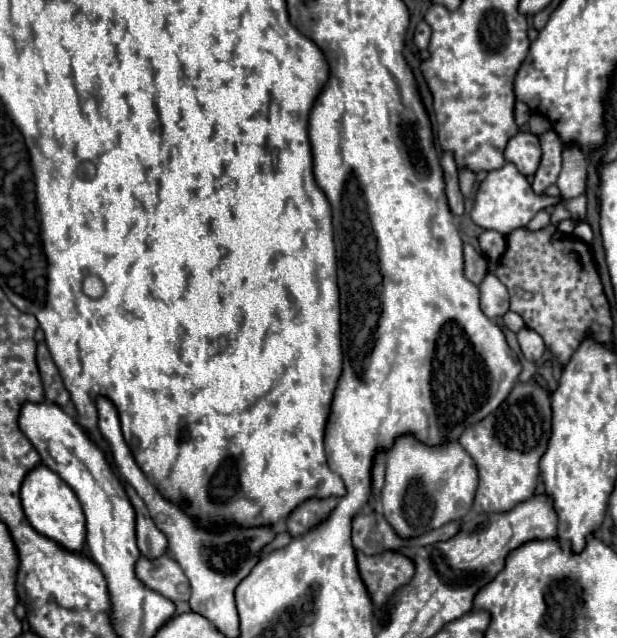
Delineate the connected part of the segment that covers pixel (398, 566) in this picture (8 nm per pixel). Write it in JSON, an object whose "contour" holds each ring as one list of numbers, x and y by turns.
{"contour":[[358,552,358,566,362,580,378,608,376,616,382,616,382,608,390,600,396,588,408,584,414,576,414,564,400,552,382,552,376,556,364,556]]}

